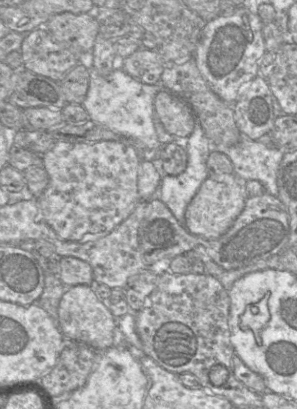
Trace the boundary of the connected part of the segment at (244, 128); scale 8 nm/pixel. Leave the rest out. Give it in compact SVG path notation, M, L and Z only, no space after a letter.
M260 75L244 84L232 104L234 119L240 133L253 141L270 134L275 122L272 92Z

